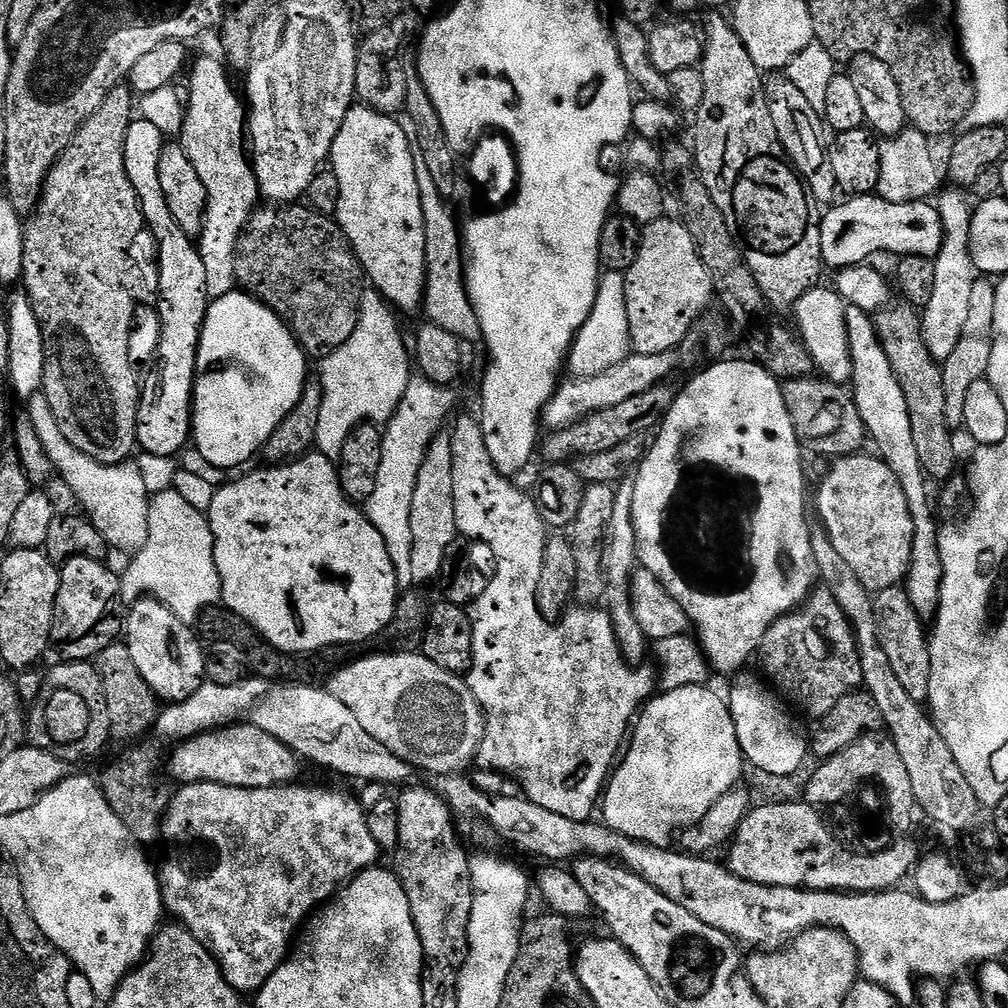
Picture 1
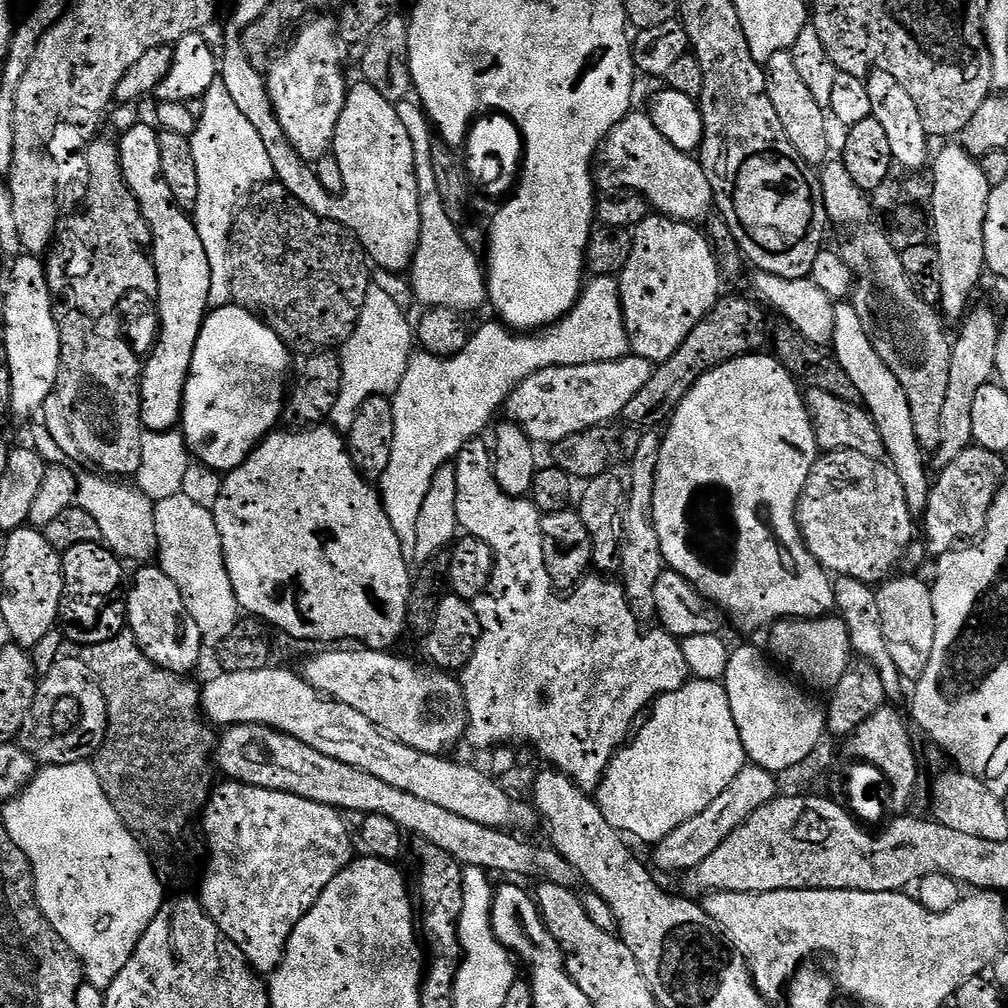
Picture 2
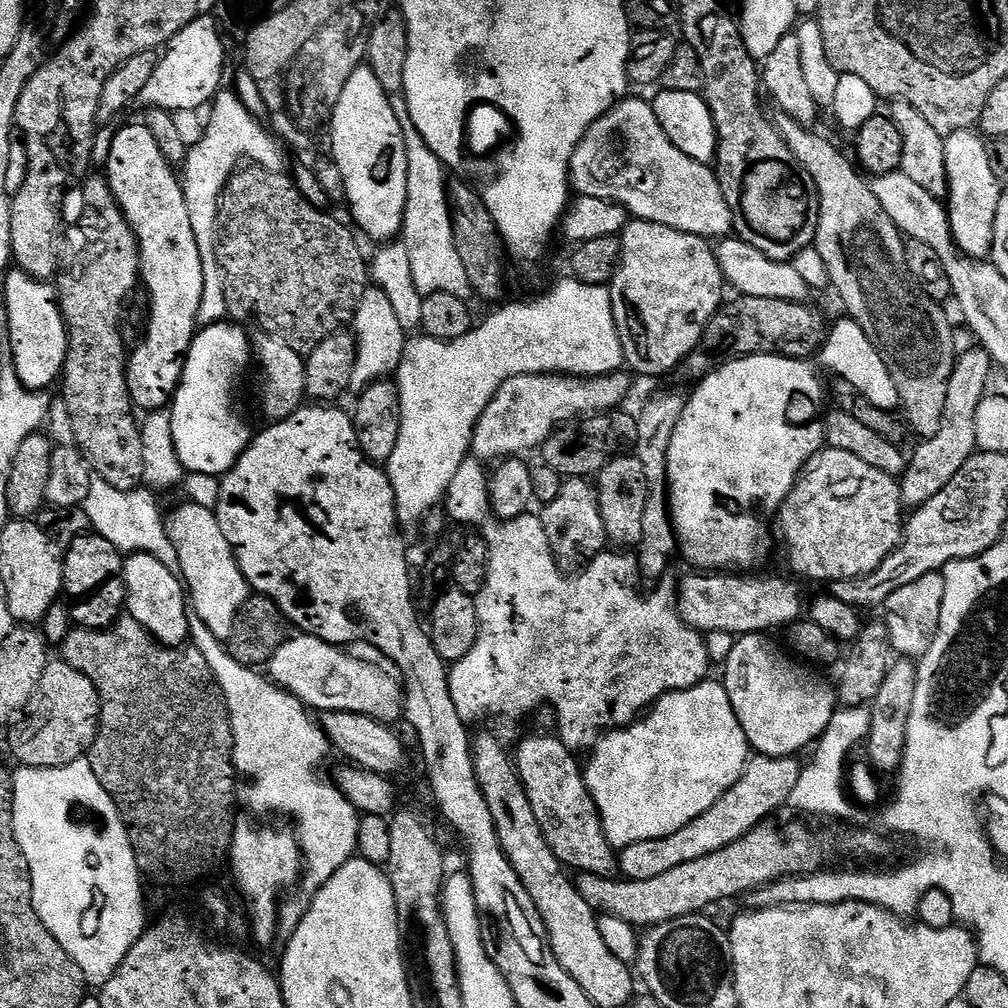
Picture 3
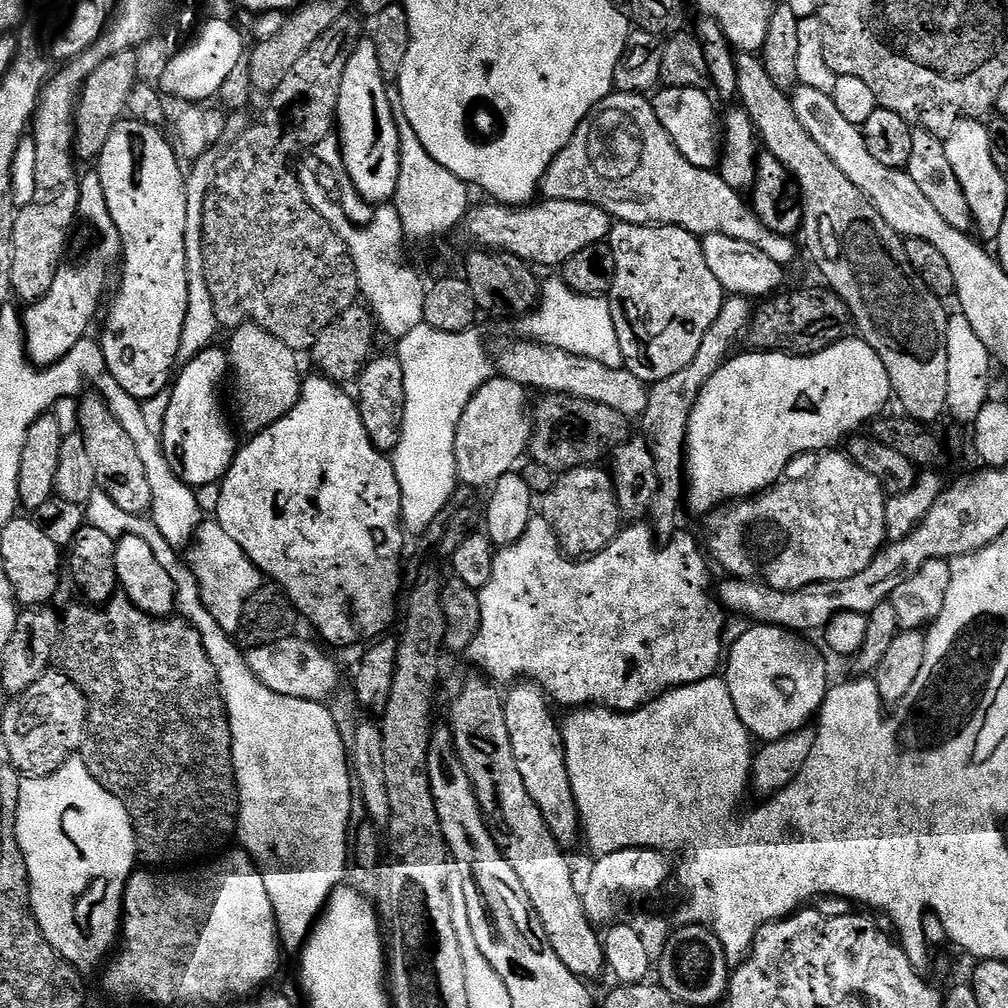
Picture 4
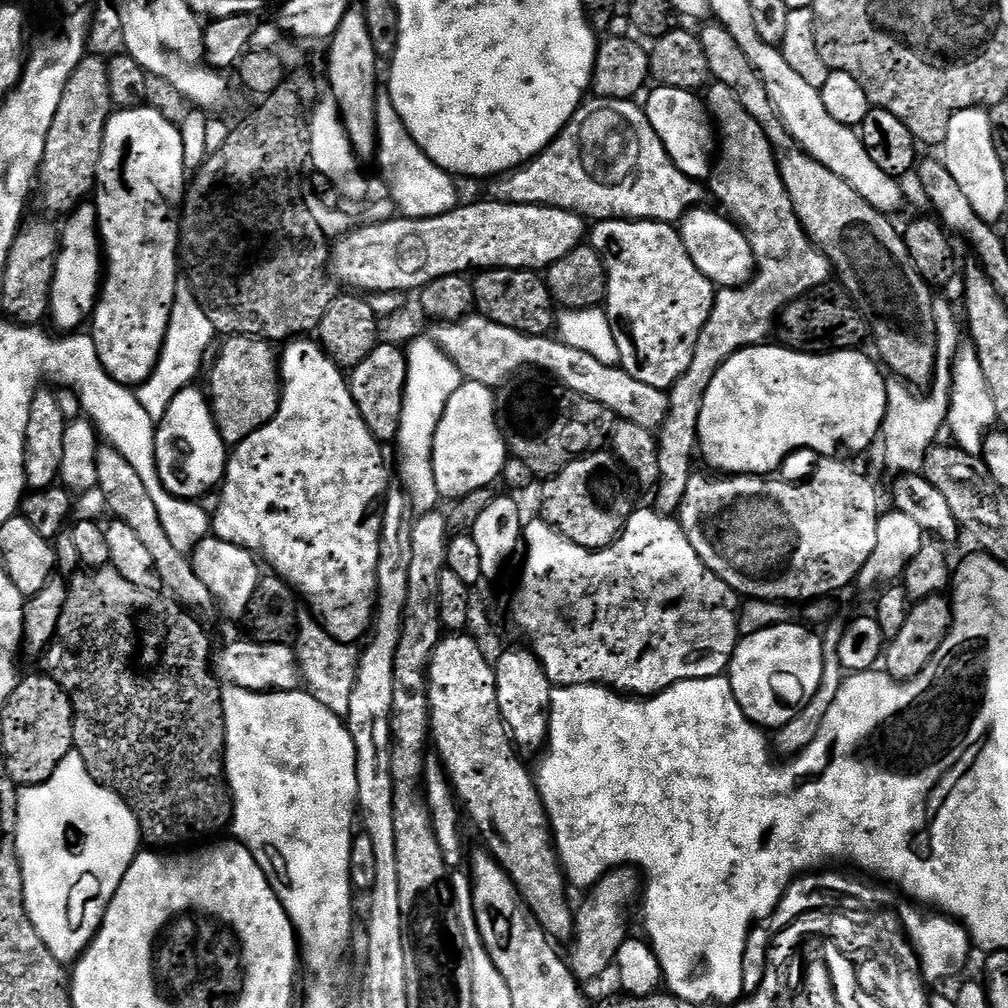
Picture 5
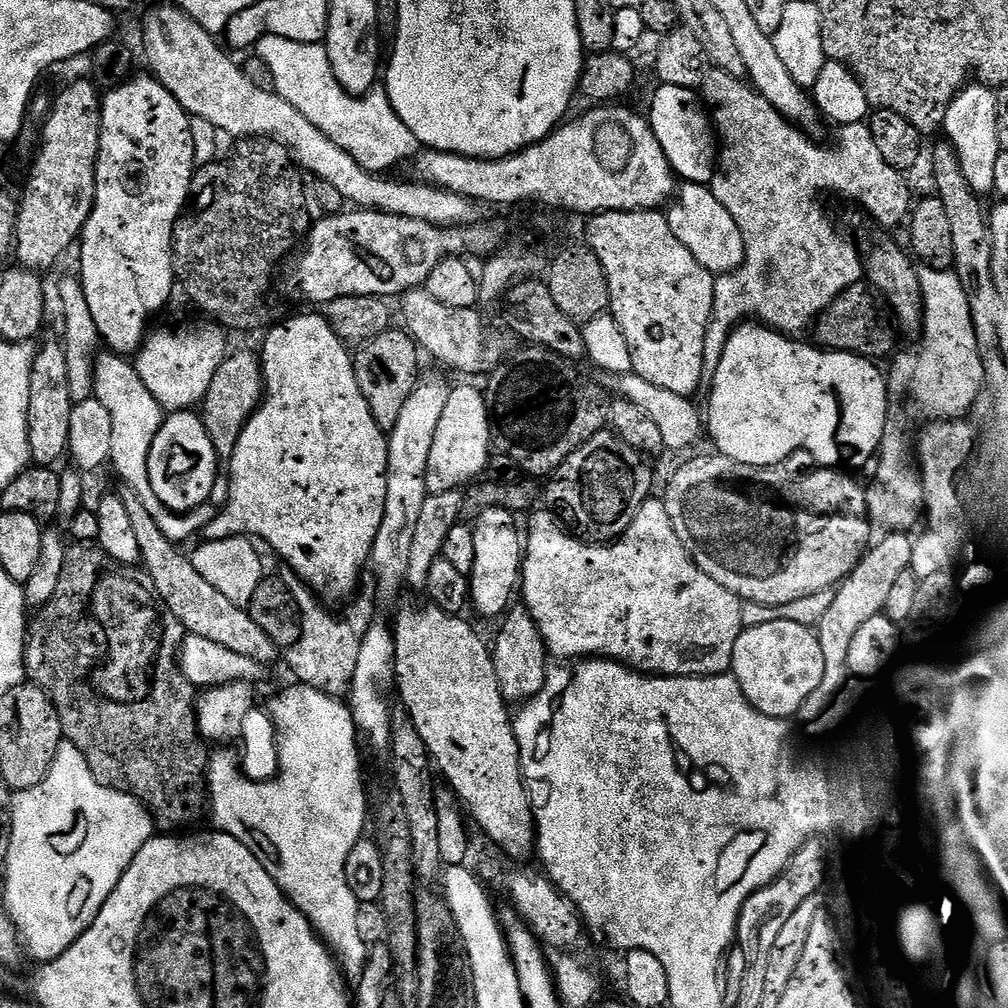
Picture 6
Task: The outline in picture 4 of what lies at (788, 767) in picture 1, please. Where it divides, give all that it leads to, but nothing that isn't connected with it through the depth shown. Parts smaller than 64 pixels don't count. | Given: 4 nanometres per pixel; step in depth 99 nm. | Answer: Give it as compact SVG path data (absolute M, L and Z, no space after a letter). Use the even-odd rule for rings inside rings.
M756 624L748 627L746 634L742 634L742 638L738 638L738 642L731 645L727 653L726 683L730 690L730 698L734 698L734 710L757 741L781 740L783 736L789 736L791 732L805 727L811 721L808 719L811 716L813 719L814 714L819 713L824 707L824 700L830 687L828 664L820 657L819 650L811 648L804 640L807 639L786 628L776 628L773 624Z

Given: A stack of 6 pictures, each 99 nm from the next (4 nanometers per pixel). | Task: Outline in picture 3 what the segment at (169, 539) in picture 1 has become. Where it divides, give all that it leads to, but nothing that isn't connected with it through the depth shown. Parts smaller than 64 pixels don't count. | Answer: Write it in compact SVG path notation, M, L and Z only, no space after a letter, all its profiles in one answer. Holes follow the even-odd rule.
M184 502L181 508L167 513L166 523L170 542L174 542L174 550L178 550L179 575L186 585L191 611L206 622L219 640L228 642L230 630L234 630L234 622L249 598L250 589L240 573L230 542L226 542L226 534L222 534L222 526L218 526L215 511Z

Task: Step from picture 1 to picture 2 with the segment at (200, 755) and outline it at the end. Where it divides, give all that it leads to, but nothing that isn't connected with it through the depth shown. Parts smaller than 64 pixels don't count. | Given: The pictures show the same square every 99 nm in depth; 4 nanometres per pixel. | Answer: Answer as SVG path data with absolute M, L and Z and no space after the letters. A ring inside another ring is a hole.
M235 724L232 728L223 729L216 745L214 764L219 771L221 768L228 775L225 777L229 781L237 784L289 792L298 798L324 804L344 814L382 814L405 833L413 832L414 835L421 836L424 844L432 844L472 870L483 870L489 874L505 872L508 875L505 877L508 878L529 876L532 882L547 882L573 890L579 889L582 884L574 866L570 866L570 862L566 862L566 858L562 858L562 854L558 854L555 848L539 848L536 844L527 844L524 841L527 839L517 838L507 831L478 826L478 822L458 818L458 814L450 814L450 810L442 810L442 806L433 806L430 802L422 802L422 798L414 798L414 794L386 786L386 782L382 782L380 778L374 778L372 774L338 762L326 754L318 754L318 750L298 742L284 732L276 731L275 728L268 728L265 724Z

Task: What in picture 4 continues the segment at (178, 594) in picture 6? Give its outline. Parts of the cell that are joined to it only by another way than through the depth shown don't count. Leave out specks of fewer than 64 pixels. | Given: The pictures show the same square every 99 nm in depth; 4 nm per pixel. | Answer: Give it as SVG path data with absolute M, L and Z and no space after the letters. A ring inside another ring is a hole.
M85 395L79 401L78 434L86 442L86 454L94 466L97 489L107 494L120 509L126 510L126 514L143 516L152 507L150 478L146 478L146 466L142 466L142 458L130 439L130 434L122 430L122 422L118 422L103 396L91 395Z

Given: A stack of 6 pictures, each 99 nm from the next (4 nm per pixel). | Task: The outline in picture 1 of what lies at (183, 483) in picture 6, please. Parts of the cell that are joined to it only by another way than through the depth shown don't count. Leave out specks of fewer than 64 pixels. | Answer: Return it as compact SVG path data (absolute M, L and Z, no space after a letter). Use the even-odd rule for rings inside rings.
M233 290L225 296L213 299L208 306L208 313L204 316L204 328L200 331L200 345L196 355L196 391L192 394L192 440L194 441L195 451L210 462L213 469L236 468L239 464L244 464L252 455L259 453L264 447L264 443L278 430L282 423L291 412L298 406L298 402L304 393L305 384L309 383L308 376L309 357L303 348L297 342L296 337L292 335L291 328L281 320L277 312L273 312L268 305L263 304L254 296L249 296L243 290Z

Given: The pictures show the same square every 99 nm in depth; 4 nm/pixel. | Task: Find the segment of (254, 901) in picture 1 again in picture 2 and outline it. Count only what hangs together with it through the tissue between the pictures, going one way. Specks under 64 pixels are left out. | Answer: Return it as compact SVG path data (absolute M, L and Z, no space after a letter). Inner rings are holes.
M235 782L223 783L213 787L202 813L204 836L208 839L208 865L202 868L204 881L200 884L198 899L224 937L242 952L253 972L271 974L280 966L294 926L298 926L310 906L318 902L322 890L326 890L336 875L352 863L354 836L348 833L345 817L335 808L303 800L289 792L252 788Z

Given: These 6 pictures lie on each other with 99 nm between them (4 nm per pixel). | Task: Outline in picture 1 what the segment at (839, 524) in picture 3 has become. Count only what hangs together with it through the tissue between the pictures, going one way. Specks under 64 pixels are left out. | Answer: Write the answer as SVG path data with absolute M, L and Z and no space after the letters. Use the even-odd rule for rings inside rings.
M879 455L841 456L824 476L820 489L816 492L816 508L820 511L819 523L830 534L834 550L850 565L850 570L858 574L858 582L875 594L905 583L904 575L912 572L912 551L914 550L914 518L902 494L898 478L894 478L891 464L885 464Z

